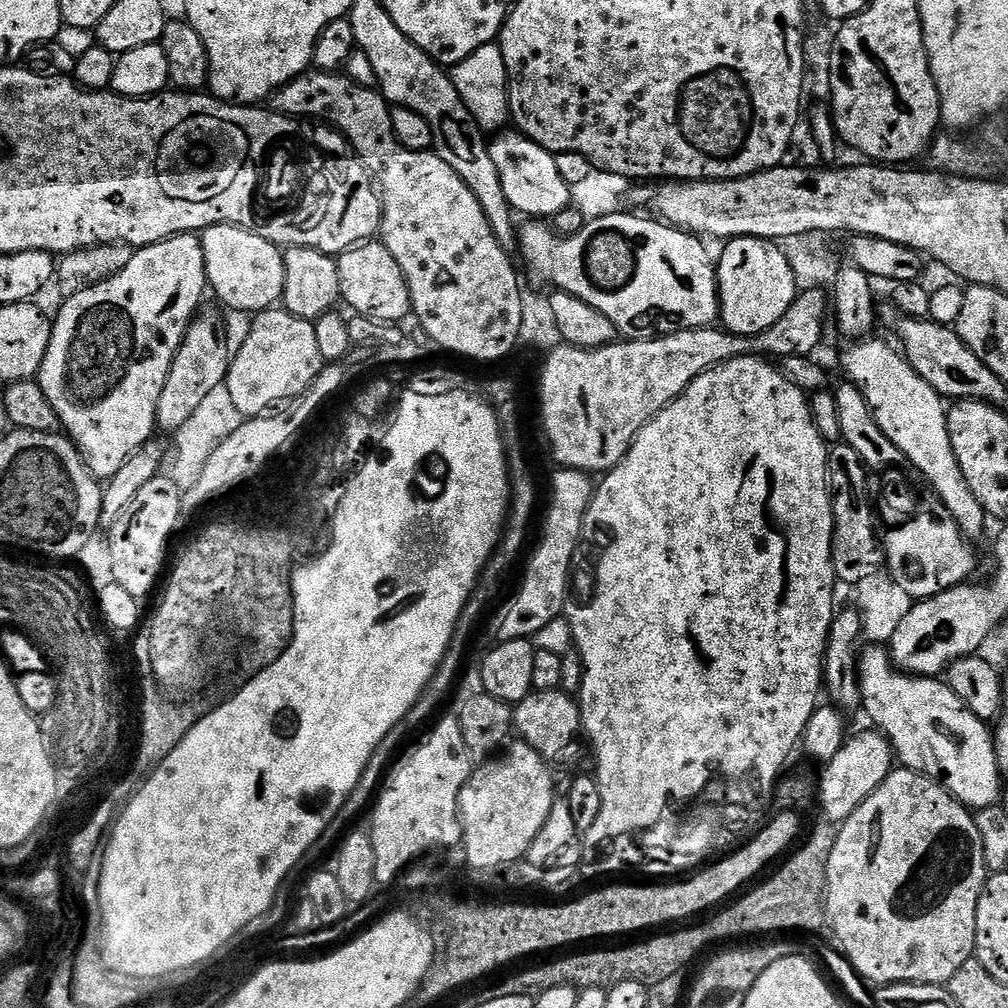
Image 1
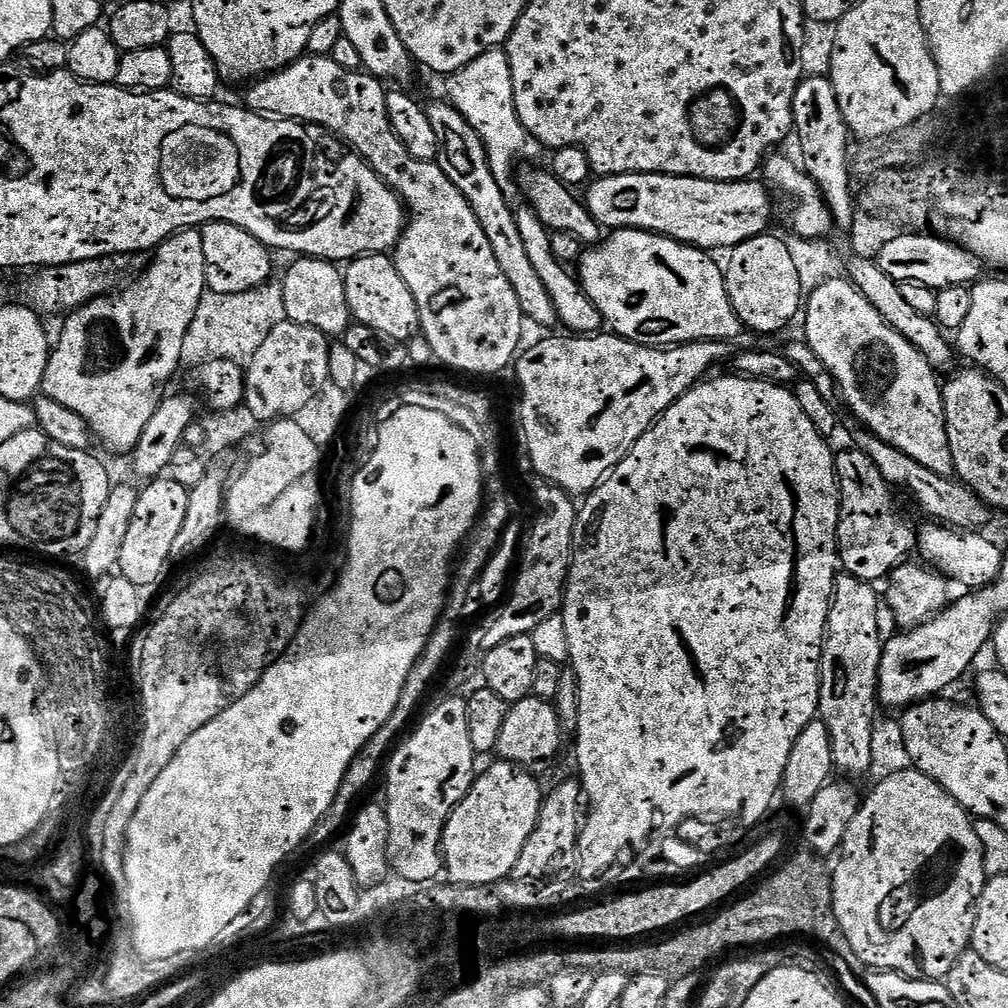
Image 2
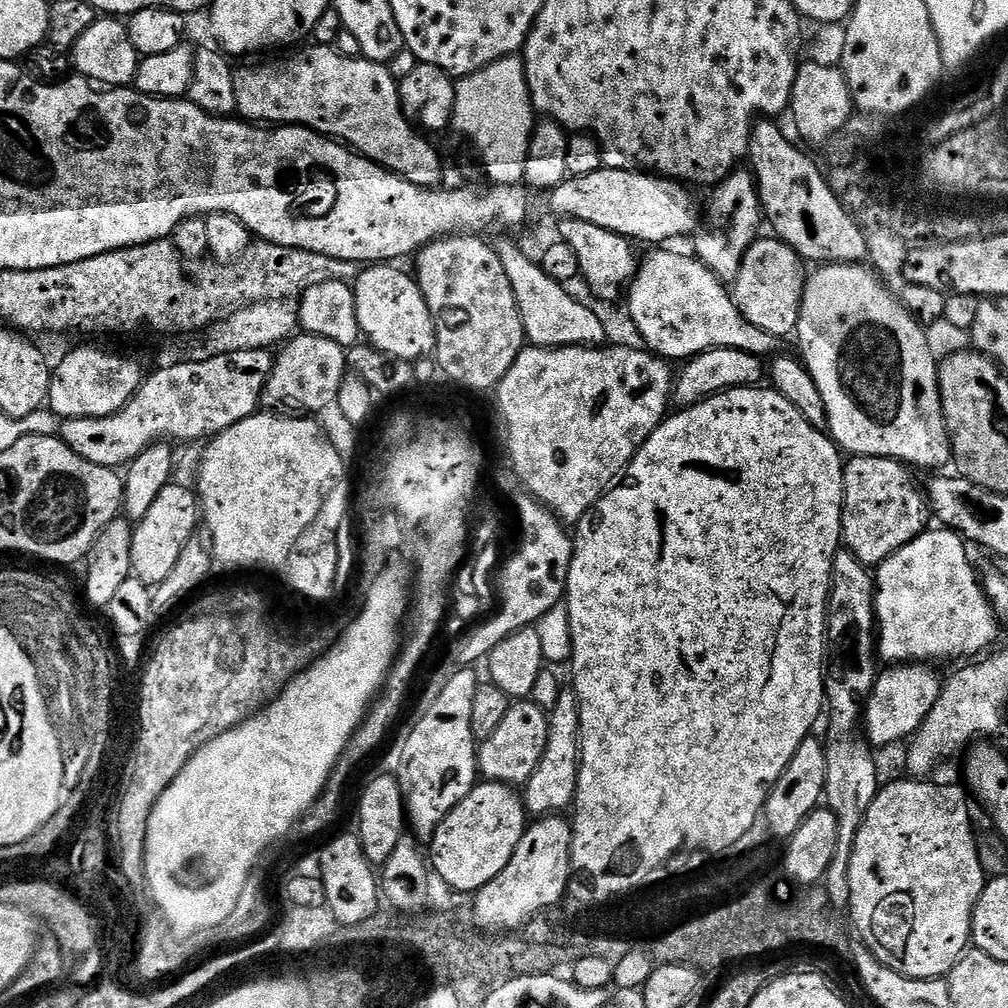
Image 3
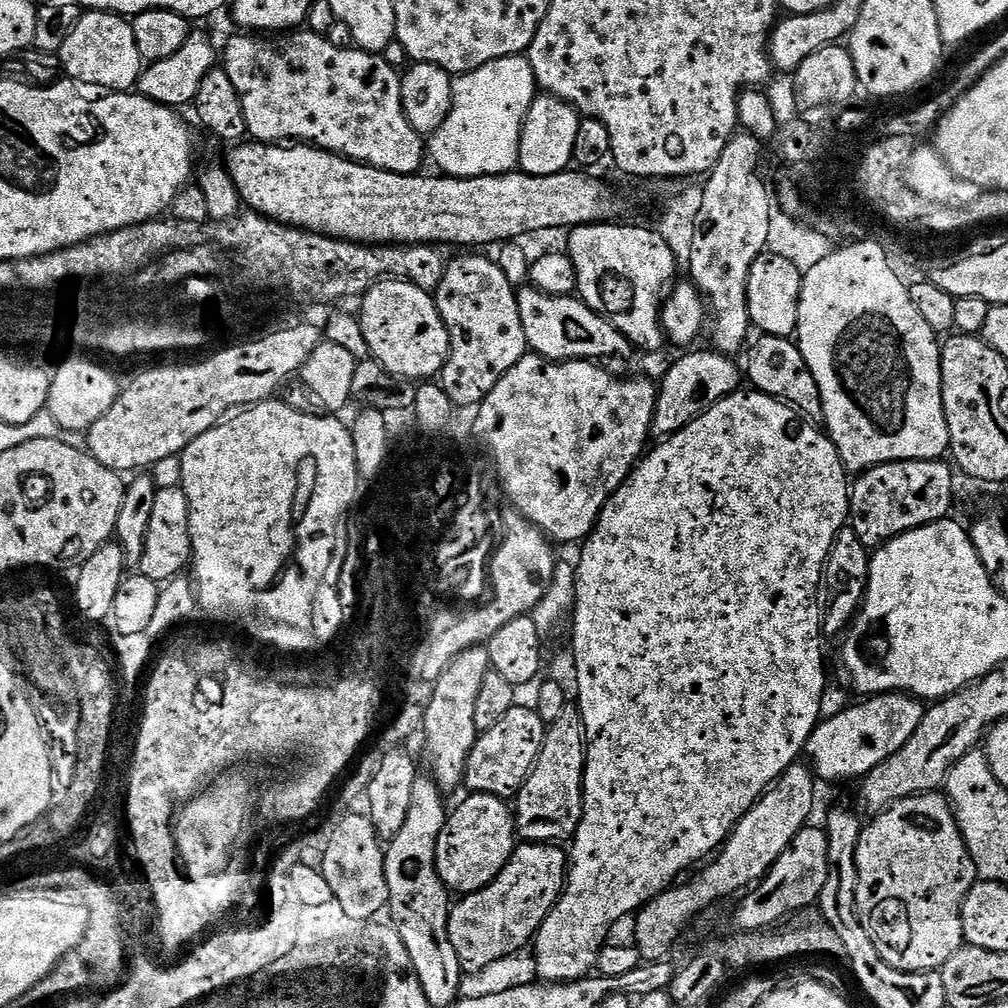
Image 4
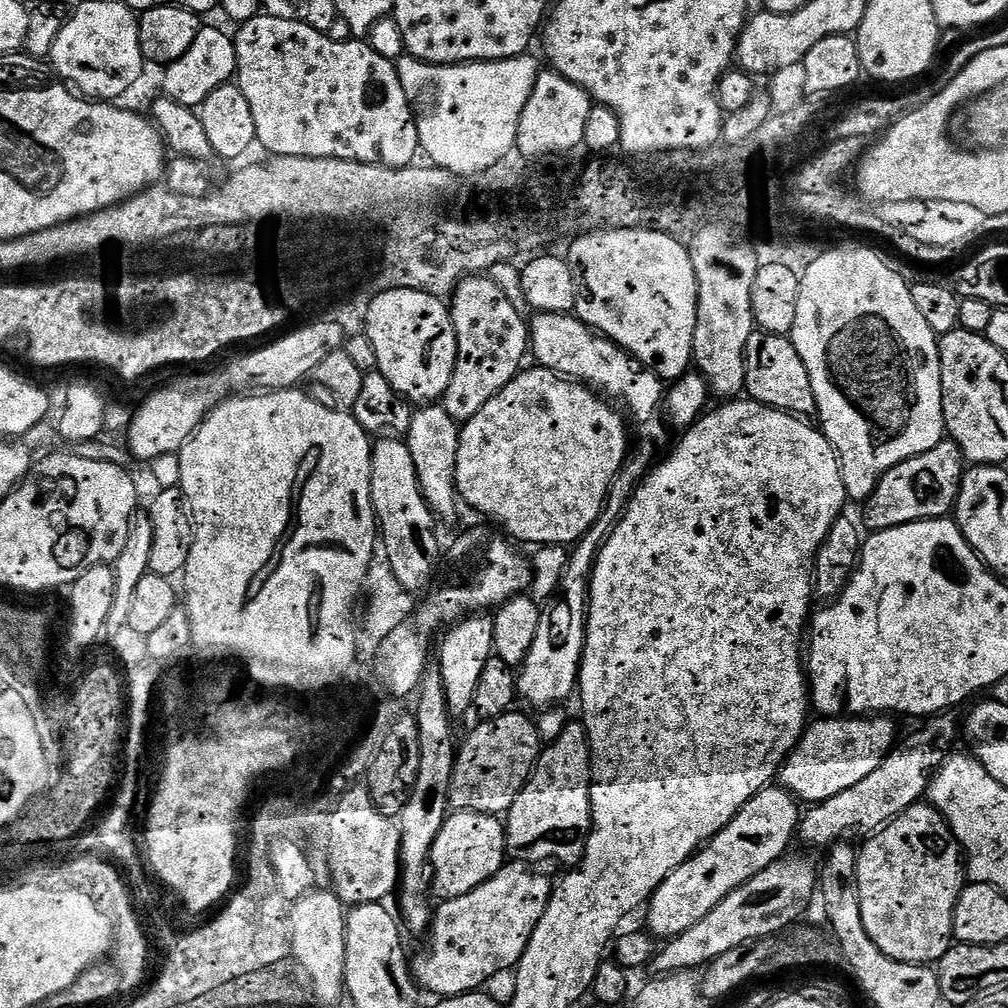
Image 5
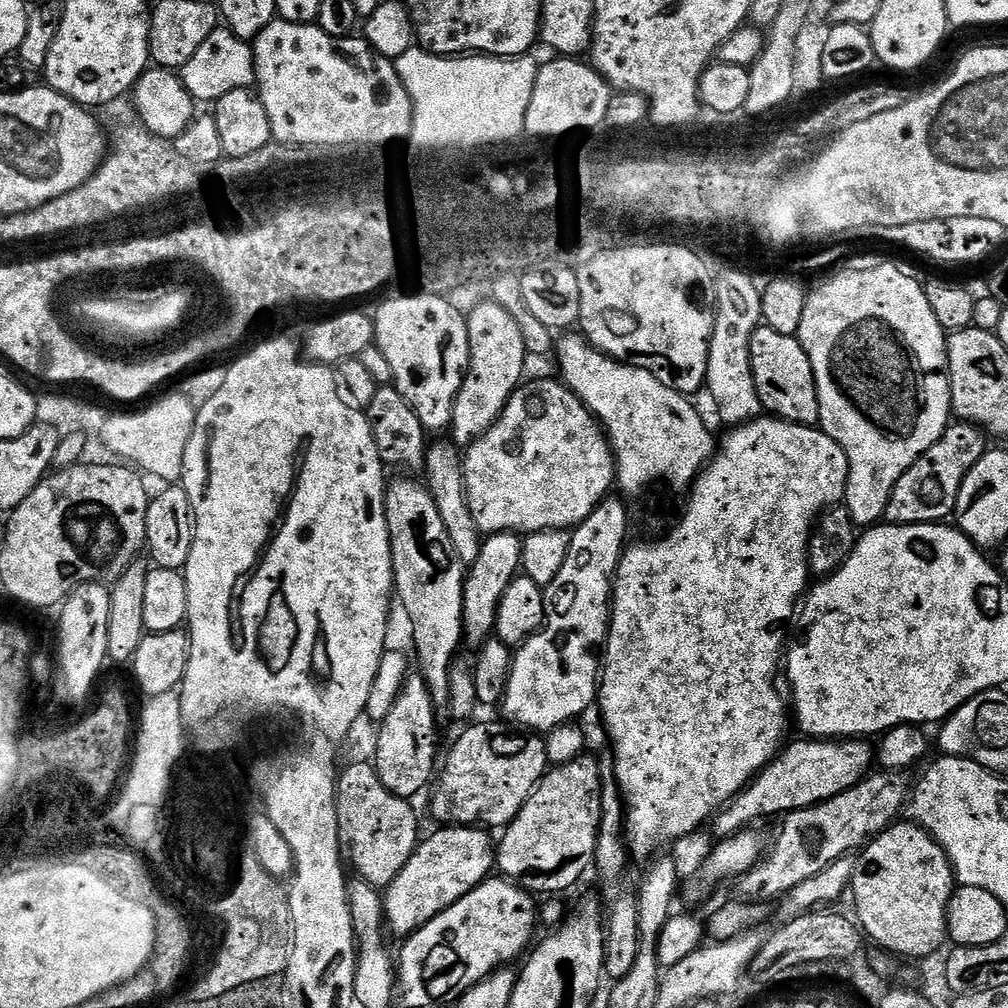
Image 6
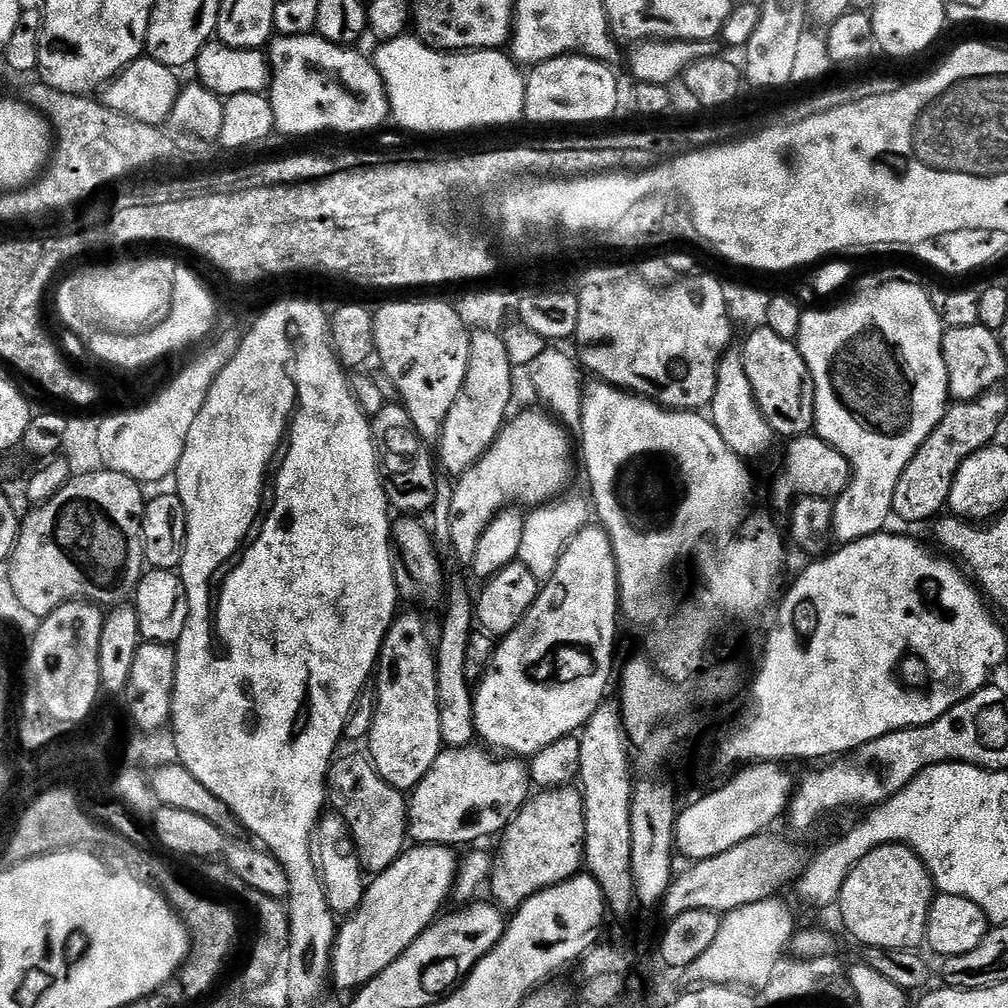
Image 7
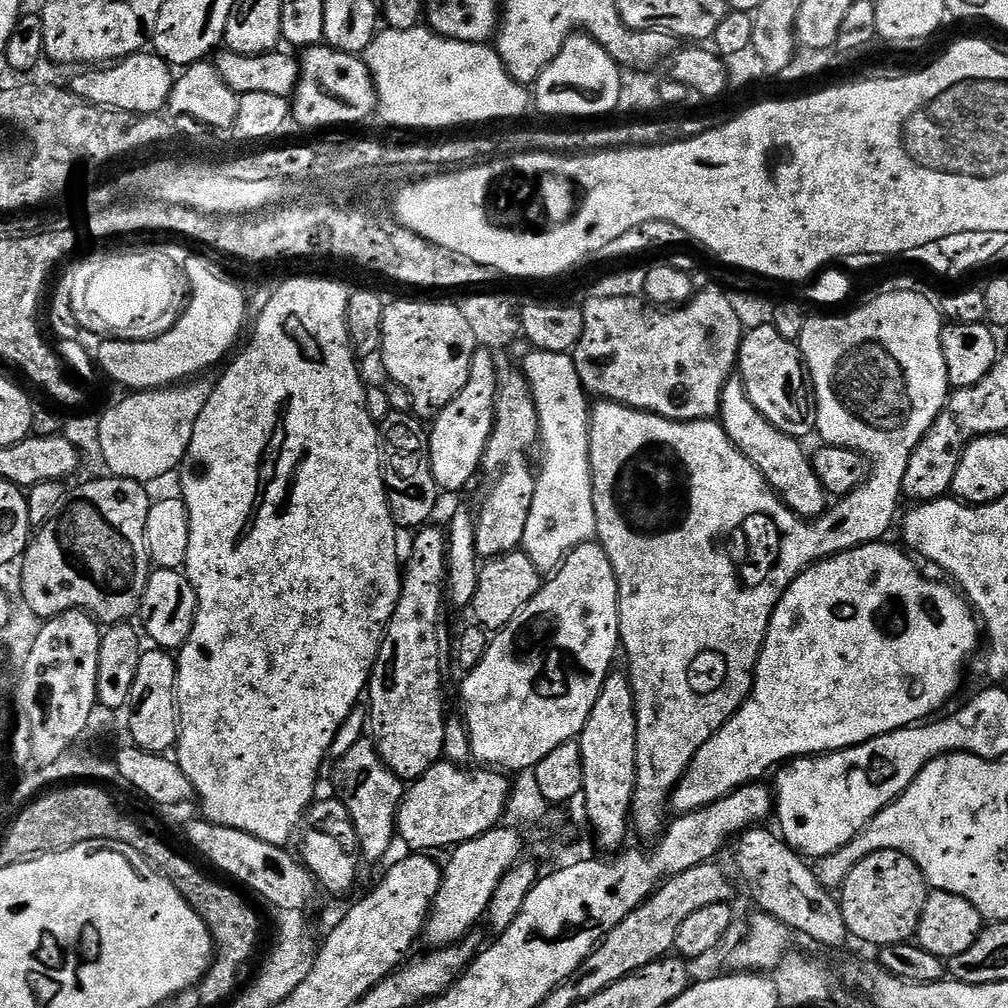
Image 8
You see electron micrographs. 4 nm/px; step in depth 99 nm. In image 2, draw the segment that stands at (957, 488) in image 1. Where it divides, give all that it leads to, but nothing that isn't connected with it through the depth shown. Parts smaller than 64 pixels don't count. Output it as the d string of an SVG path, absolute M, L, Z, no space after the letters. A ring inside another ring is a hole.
M848 278L830 280L814 290L807 297L802 312L803 320L803 339L812 347L814 354L818 354L830 374L834 374L839 395L842 400L844 396L849 410L864 423L861 425L914 458L914 462L926 466L926 470L934 470L934 474L939 476L951 477L956 467L944 425L944 394L941 381L936 381L939 380L938 374L930 362L926 362L926 358L922 358L922 354L918 354L918 350L914 350L914 346L910 346L910 342L906 342L906 338L902 338L902 334L898 334L898 330L894 330L894 326L890 326L886 318L874 310L874 306L870 306L870 302L866 302L860 289Z

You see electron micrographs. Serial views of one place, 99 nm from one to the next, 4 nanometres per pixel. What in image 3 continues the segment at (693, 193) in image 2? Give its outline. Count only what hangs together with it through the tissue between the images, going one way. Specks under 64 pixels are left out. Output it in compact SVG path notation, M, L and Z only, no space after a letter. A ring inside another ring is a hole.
M602 167L594 174L569 176L547 193L548 208L553 217L590 222L602 230L610 230L648 246L662 246L668 238L695 233L696 204L679 180L651 172L631 172Z

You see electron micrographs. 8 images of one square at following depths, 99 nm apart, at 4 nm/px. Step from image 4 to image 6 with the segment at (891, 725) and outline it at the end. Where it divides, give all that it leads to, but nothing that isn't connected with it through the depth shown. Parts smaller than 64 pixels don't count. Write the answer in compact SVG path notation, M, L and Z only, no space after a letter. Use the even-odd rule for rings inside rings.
M799 738L787 745L780 755L763 768L748 787L728 801L717 811L711 821L710 828L717 832L717 837L733 836L735 832L743 832L755 820L763 816L783 817L800 808L813 808L823 800L834 798L846 790L850 790L869 775L871 764L874 764L874 748L867 739L850 740L814 740Z

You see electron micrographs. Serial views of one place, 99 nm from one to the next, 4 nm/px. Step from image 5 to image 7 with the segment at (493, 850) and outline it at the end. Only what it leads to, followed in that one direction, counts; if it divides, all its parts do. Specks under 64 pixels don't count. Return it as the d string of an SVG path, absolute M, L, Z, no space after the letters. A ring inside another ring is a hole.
M416 844L409 847L384 872L377 872L365 887L360 909L352 913L339 925L336 933L336 947L332 951L332 976L340 988L359 989L361 984L370 982L390 962L394 962L414 943L419 936L435 924L445 911L444 903L453 895L458 873L458 856L447 844Z

